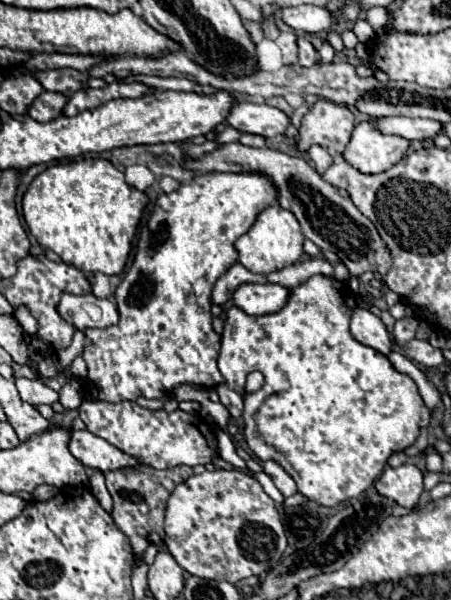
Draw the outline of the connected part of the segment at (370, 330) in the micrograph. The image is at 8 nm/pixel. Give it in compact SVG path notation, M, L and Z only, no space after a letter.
M358 307L352 315L350 331L352 331L352 337L356 341L360 341L362 345L368 345L368 347L380 351L382 355L390 355L390 351L392 351L390 333L388 333L386 325L382 323L382 319L378 315L374 315L372 311Z

